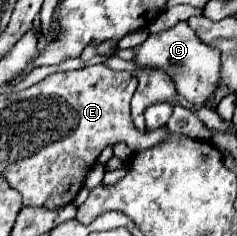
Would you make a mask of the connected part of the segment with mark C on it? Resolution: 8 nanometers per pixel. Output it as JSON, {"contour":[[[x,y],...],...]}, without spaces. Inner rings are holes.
{"contour":[[[180,21],[170,29],[148,35],[148,39],[136,45],[132,51],[134,51],[132,61],[136,69],[164,69],[178,83],[178,93],[190,103],[204,103],[210,91],[214,91],[214,83],[218,83],[220,71],[218,49],[206,47],[188,27],[186,21]]]}

